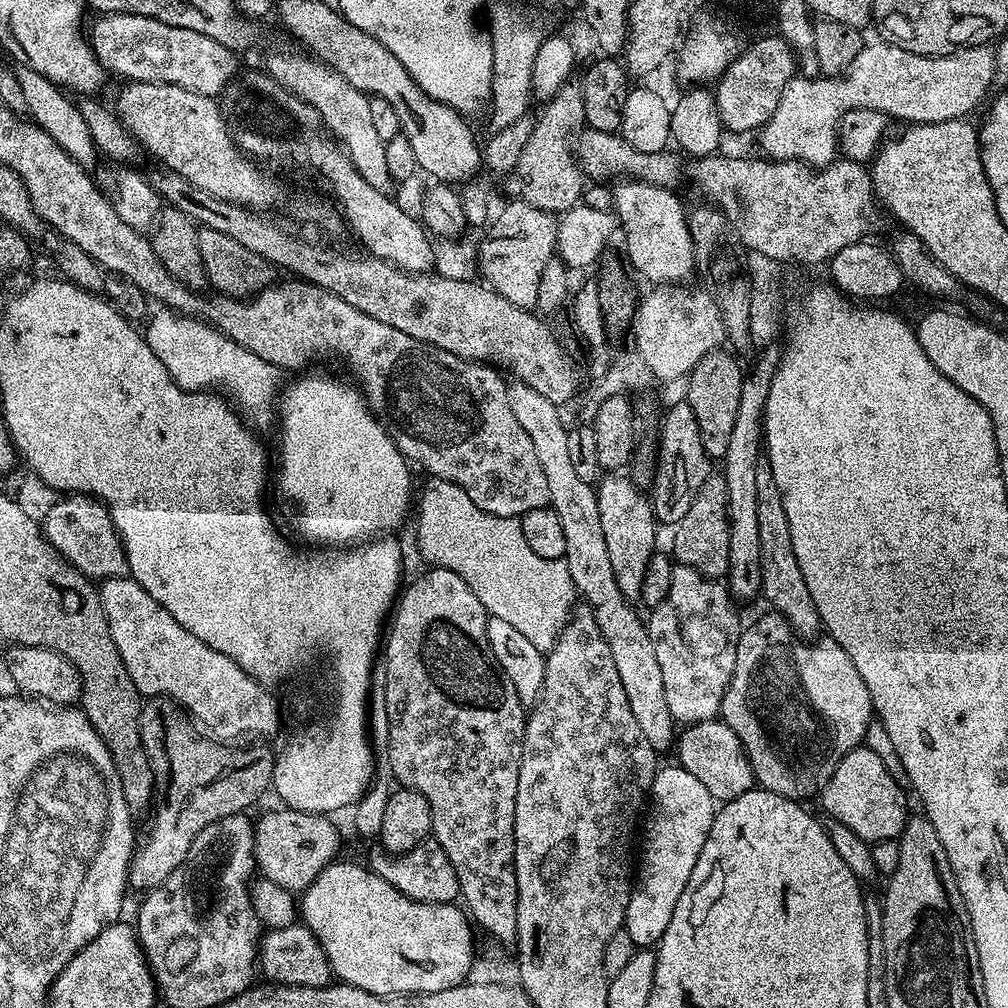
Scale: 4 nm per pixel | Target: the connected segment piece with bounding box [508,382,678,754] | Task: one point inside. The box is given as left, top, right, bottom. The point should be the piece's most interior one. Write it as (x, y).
(574, 501)

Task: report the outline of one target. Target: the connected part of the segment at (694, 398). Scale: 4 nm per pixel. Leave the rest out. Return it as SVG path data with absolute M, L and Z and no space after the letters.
M715 349L706 353L688 374L688 396L686 403L694 410L694 418L698 418L698 430L702 434L702 446L709 458L722 458L726 454L726 446L730 443L730 434L734 430L734 421L738 419L738 402L742 398L742 382L746 372L735 360L731 351Z

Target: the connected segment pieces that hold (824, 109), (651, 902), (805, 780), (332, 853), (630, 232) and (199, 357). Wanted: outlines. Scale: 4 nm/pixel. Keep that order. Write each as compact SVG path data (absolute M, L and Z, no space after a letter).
M877 40L878 42L865 43L862 51L859 51L855 55L854 61L850 64L847 70L838 76L816 76L805 77L795 76L784 86L784 90L781 92L780 101L776 106L775 112L771 115L767 124L763 126L760 134L762 134L762 148L763 152L769 159L772 160L800 160L807 164L809 167L824 167L831 164L837 159L839 151L839 129L840 122L845 113L850 109L868 108L870 110L878 110L879 113L884 114L889 119L904 120L906 124L933 124L934 122L950 121L963 119L967 117L968 112L972 111L983 98L986 90L990 86L990 82L993 83L995 79L995 51L987 45L976 45L972 48L962 48L950 55L944 56L926 56L911 54L908 50L902 50L901 47L896 47L893 44L889 44L884 40Z
M673 766L673 768L661 767L657 771L655 778L652 780L652 790L650 793L650 807L647 809L648 821L643 821L642 832L644 828L644 857L640 860L640 881L635 881L632 889L632 895L628 897L628 905L626 906L626 914L624 915L623 931L630 934L630 938L638 946L655 945L662 938L662 934L666 934L666 926L670 926L670 918L674 914L674 906L678 906L678 898L682 898L682 890L686 890L686 882L690 882L690 874L694 874L694 862L698 862L698 854L702 854L702 846L706 842L706 838L710 834L710 826L714 822L718 811L718 801L710 794L710 790L706 790L706 786L702 786L702 782L698 782L698 778L694 778L694 774L690 774L685 768Z
M771 615L741 631L734 674L722 698L719 715L738 734L755 783L763 791L785 796L787 800L808 802L826 786L836 763L864 744L864 735L874 722L872 699L866 682L862 682L862 674L858 674L854 662L850 662L850 654L842 650L839 642L831 638L809 642L798 636L783 616Z
M287 806L277 809L277 812L268 812L260 821L255 821L256 867L263 879L278 882L278 886L286 891L300 894L315 882L327 864L337 859L340 832L328 821L331 819L327 815L319 812L299 812Z
M621 181L614 190L613 211L620 220L620 232L631 266L653 285L673 285L695 271L693 242L686 208L676 192L640 181Z
M160 310L149 322L148 329L143 329L142 335L179 388L185 388L187 392L215 390L235 405L249 425L267 422L268 407L271 404L273 407L277 395L278 376L277 368L270 362L258 358L258 354L250 354L246 346L238 346L238 342L219 332L208 321L195 316L181 316L171 310Z

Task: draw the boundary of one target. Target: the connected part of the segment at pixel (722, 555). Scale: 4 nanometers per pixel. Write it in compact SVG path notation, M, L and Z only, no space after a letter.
M713 474L702 482L698 494L686 510L686 518L675 524L672 536L671 555L681 565L692 567L709 580L719 581L727 577L730 558L730 530L728 529L728 499L726 498L726 478L723 474Z

